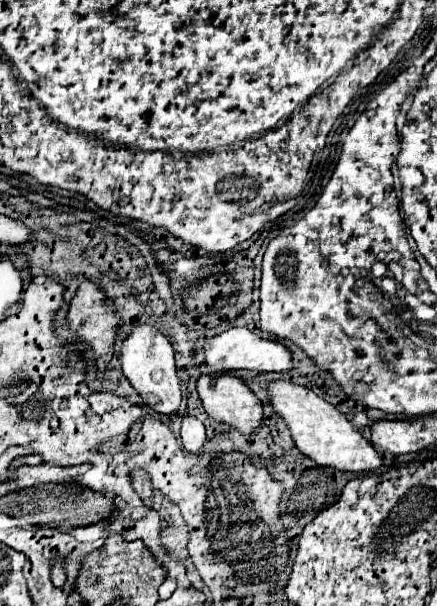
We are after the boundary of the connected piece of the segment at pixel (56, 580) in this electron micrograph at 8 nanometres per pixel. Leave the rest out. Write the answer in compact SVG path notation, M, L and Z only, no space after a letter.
M60 559L56 561L56 565L50 571L50 579L52 579L54 587L62 587L66 583L66 569L64 569L64 565L62 565Z

